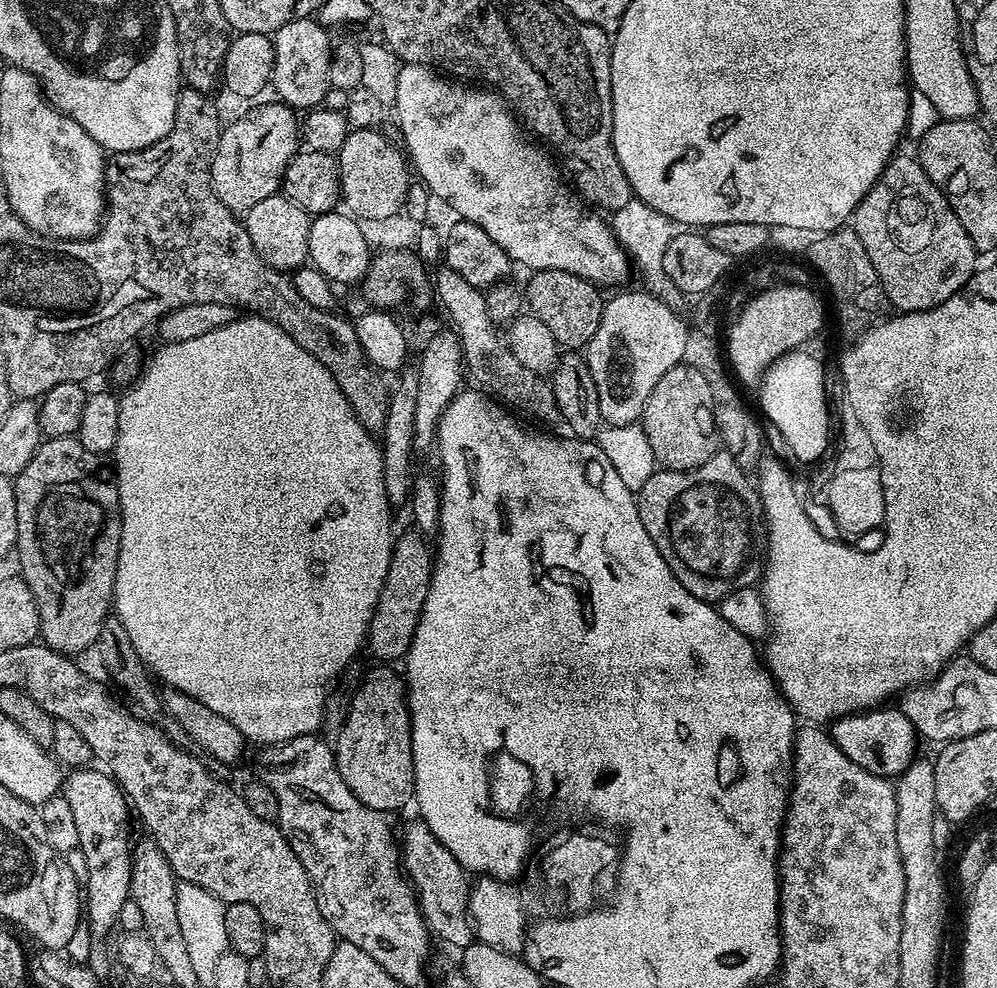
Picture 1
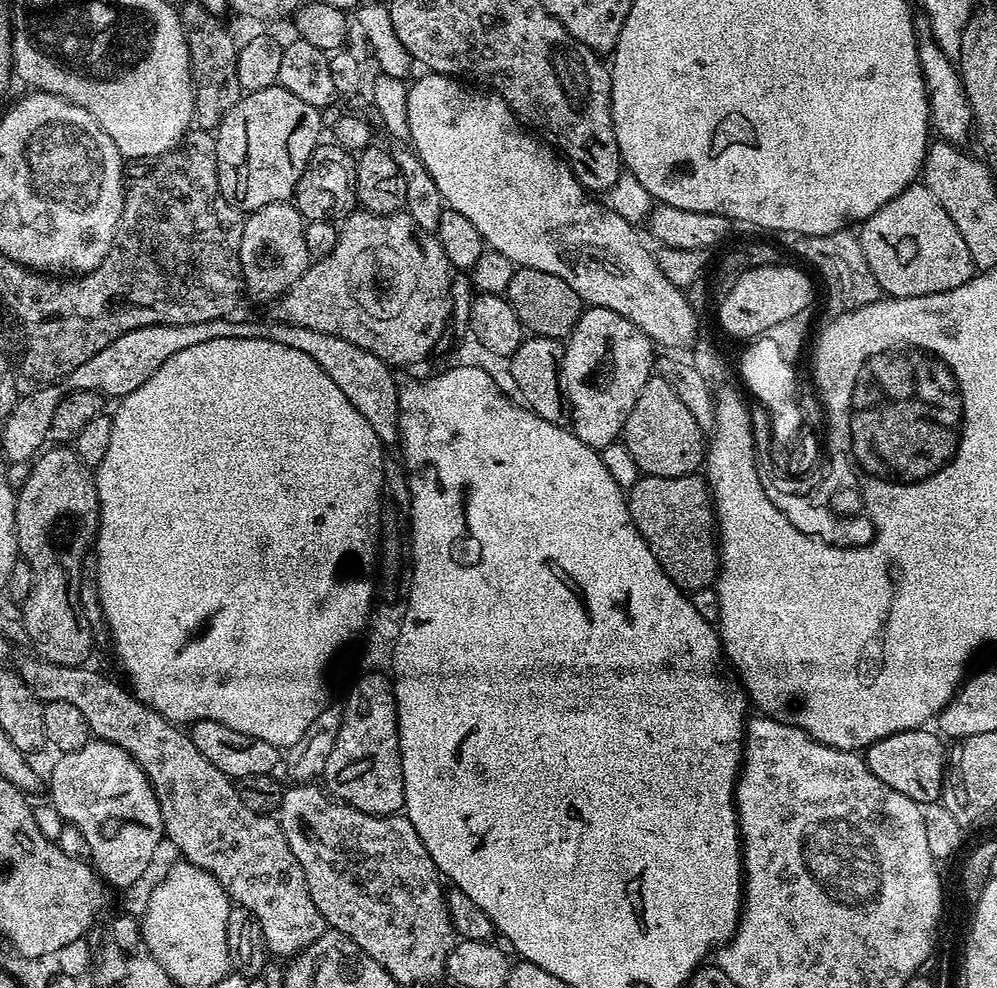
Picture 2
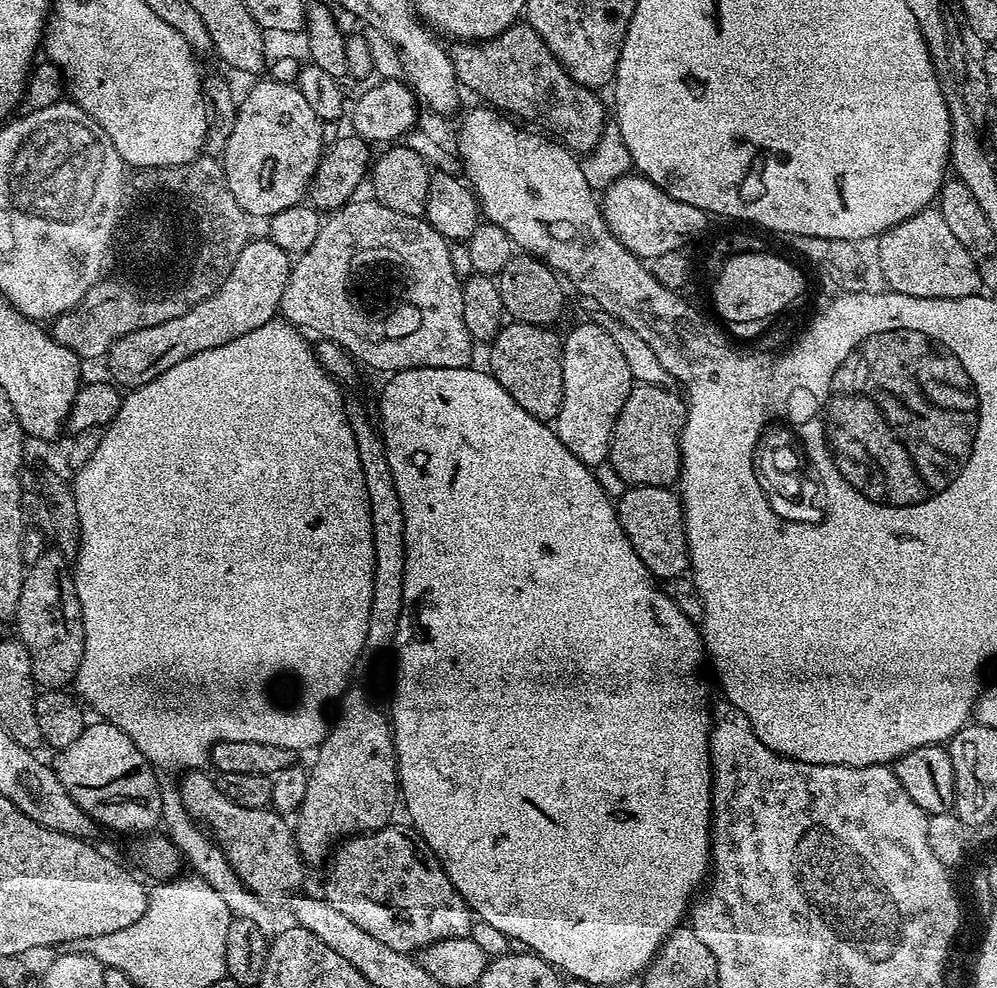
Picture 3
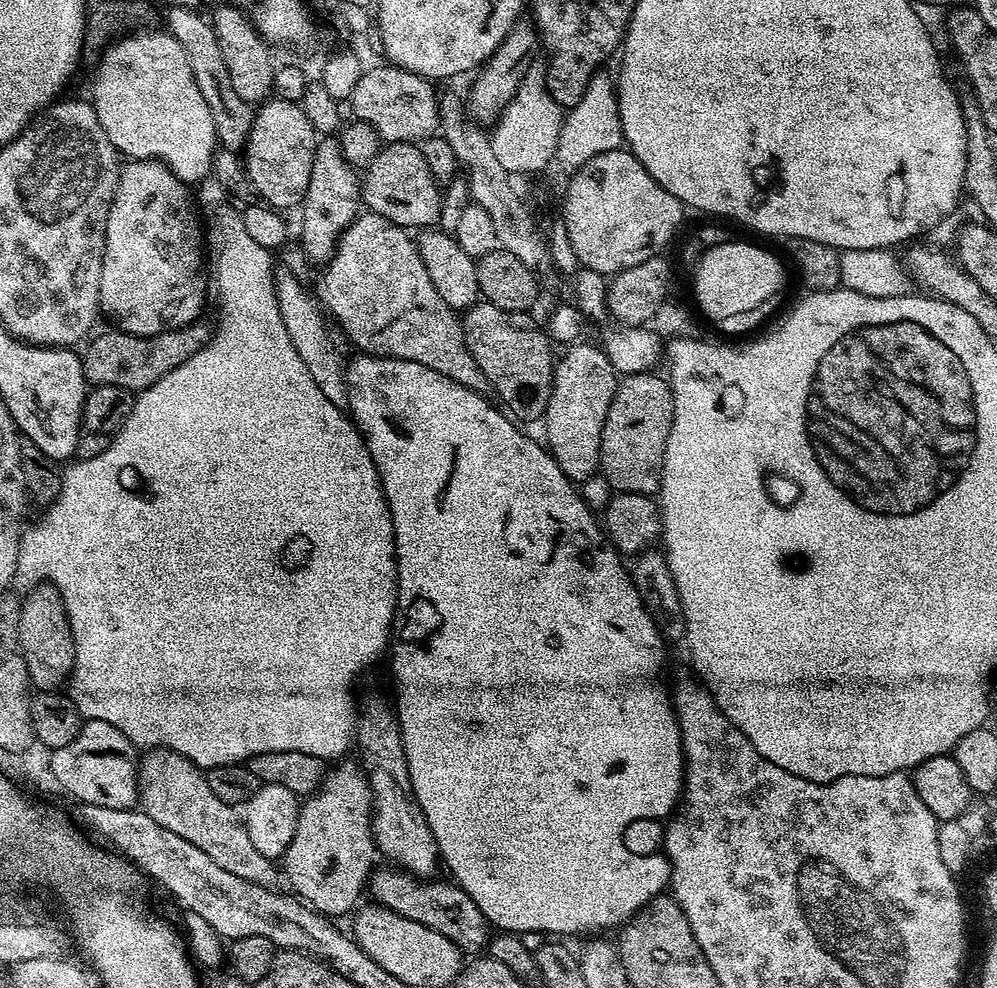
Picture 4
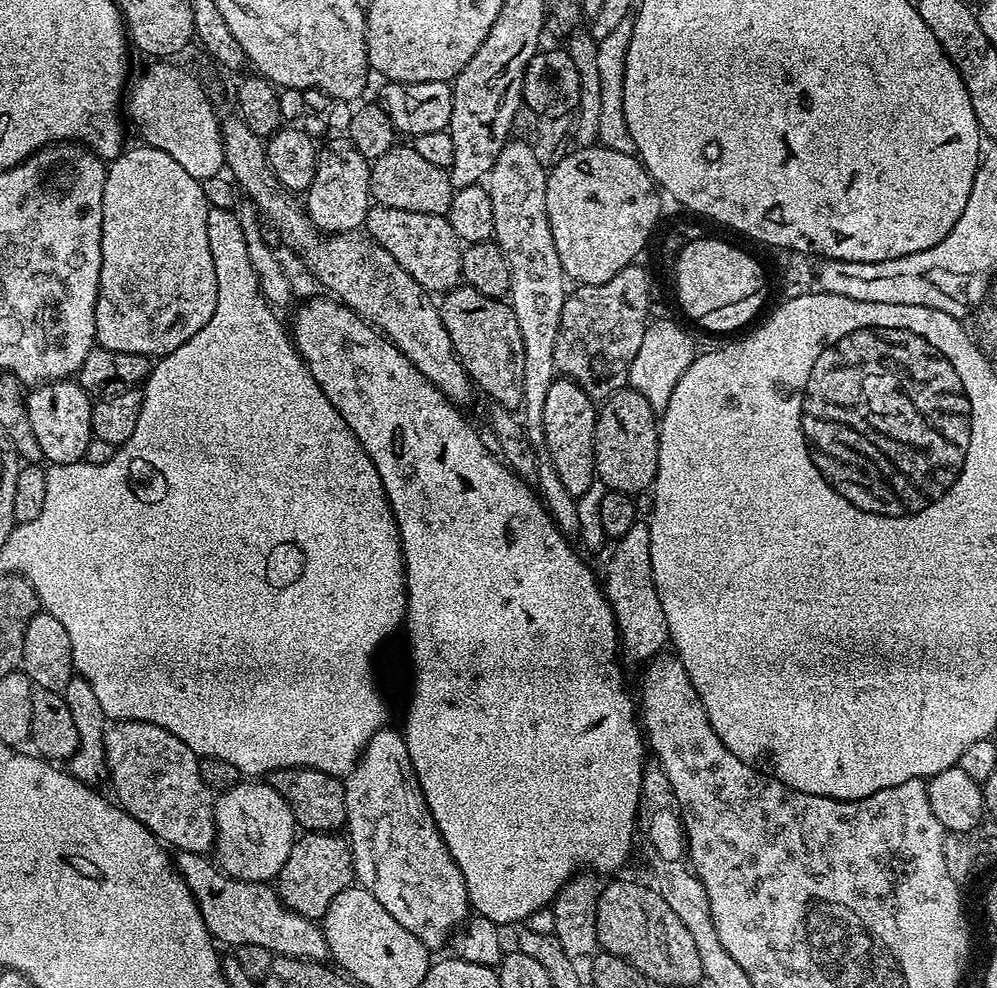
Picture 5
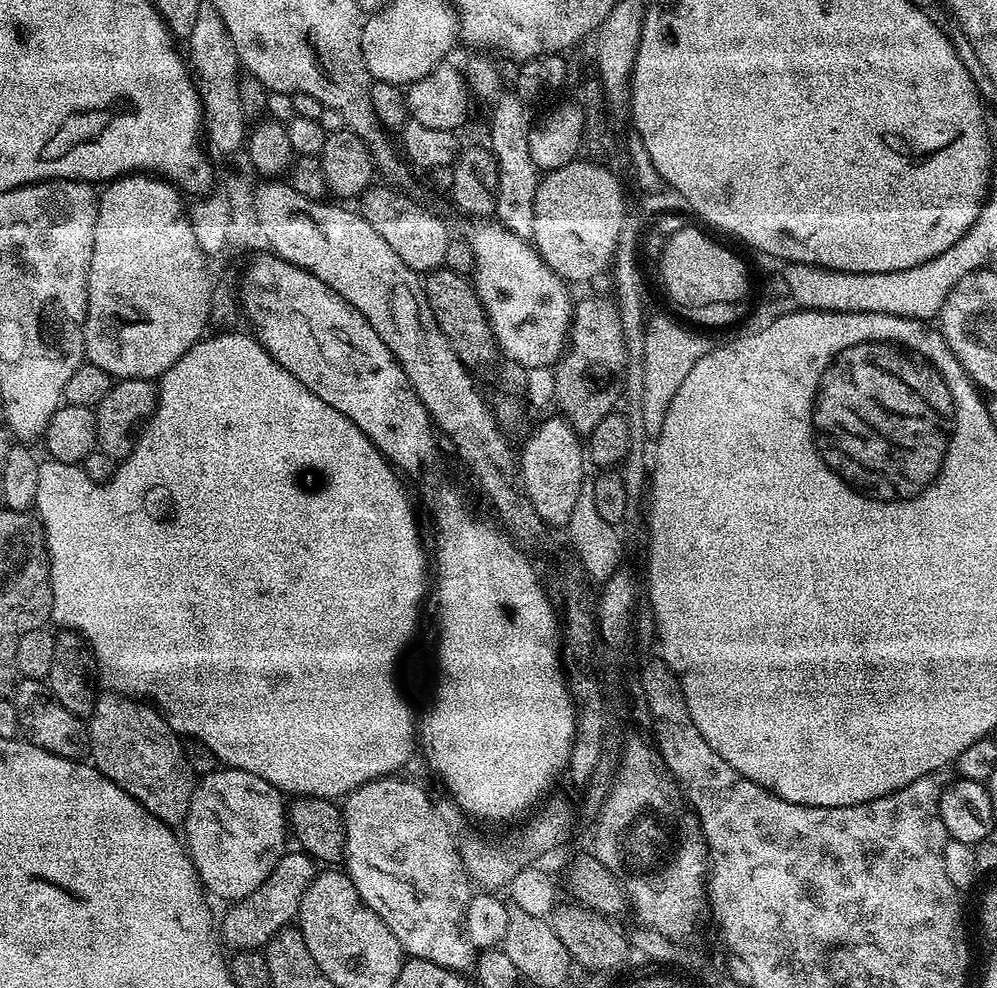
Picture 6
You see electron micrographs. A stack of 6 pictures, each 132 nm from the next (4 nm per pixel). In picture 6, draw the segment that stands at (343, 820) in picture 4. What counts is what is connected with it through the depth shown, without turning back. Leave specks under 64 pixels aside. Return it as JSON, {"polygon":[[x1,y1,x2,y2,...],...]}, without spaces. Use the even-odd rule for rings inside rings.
{"polygon":[[303,850,285,851,264,882,252,894,235,901,224,916,222,940,232,950,260,950,299,917,302,898,318,874,317,861]]}

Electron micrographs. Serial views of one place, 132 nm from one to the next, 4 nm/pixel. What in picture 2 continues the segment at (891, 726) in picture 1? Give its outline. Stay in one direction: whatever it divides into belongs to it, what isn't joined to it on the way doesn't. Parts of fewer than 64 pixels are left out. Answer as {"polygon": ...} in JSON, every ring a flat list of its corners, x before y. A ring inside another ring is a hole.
{"polygon":[[923,727,890,734,871,744,863,753,874,778,886,782,886,786,898,790,898,794,906,794,906,798,921,806,935,804,944,795,946,744,935,731,928,731,927,727]]}

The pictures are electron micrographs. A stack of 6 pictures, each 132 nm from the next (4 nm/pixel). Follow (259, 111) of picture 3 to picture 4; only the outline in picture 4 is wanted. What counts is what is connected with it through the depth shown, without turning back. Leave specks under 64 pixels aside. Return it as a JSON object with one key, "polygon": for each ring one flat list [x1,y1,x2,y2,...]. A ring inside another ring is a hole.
{"polygon":[[269,98,255,109,248,141,242,149,244,170,257,197,276,210,294,209,304,201,310,183,311,167,318,133,299,103]]}

